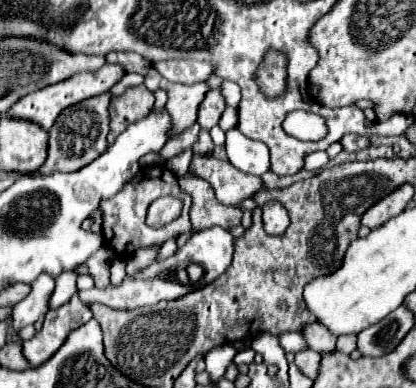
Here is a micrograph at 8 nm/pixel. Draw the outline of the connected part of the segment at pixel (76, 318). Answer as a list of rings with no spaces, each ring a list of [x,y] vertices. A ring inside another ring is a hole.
[[[75,294],[67,304],[49,310],[41,330],[27,342],[23,342],[23,354],[31,366],[47,362],[67,340],[69,332],[83,326],[93,318],[89,306],[85,306]]]

